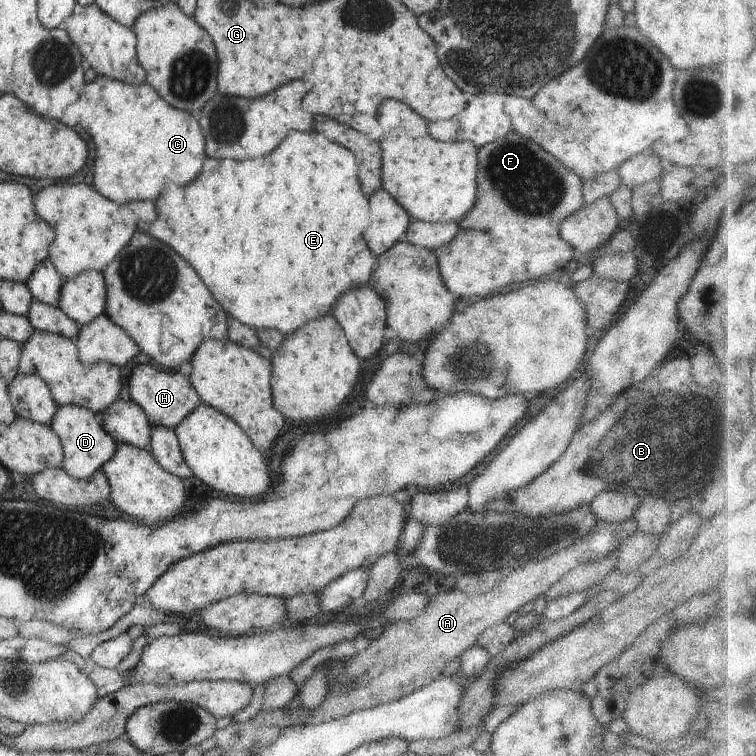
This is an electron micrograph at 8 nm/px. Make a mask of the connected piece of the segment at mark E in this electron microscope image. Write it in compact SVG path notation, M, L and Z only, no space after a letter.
M290 132L286 140L278 144L278 148L258 160L216 160L206 158L200 176L186 184L186 186L174 186L166 184L160 192L160 196L154 202L128 202L128 208L136 212L136 230L142 230L156 240L168 244L172 250L176 250L182 258L192 266L202 282L208 286L208 290L216 300L222 304L222 308L229 316L234 316L242 324L248 324L252 328L272 328L279 330L285 335L292 334L300 324L306 324L316 317L324 316L331 312L333 304L336 304L338 297L349 288L367 285L370 280L377 257L373 252L368 252L368 246L362 238L364 228L368 226L369 199L362 192L360 182L356 178L357 162L354 153L349 149L338 146L336 142L330 142L324 134L316 132Z

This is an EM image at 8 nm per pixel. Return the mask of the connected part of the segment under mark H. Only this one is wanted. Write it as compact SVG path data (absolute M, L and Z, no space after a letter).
M139 364L133 368L131 373L126 388L130 394L130 400L141 410L144 410L152 427L162 426L174 429L202 404L198 392L190 385L189 378L183 376L178 370L164 372L164 370L158 370L150 364Z

